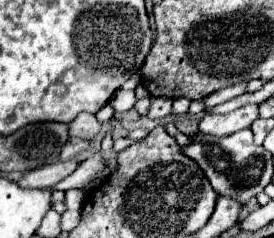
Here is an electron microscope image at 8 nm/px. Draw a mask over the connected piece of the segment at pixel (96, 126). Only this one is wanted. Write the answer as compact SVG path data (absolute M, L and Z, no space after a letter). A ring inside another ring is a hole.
M81 113L81 115L77 115L75 121L69 123L69 135L81 137L81 139L95 139L101 133L101 129L103 129L103 125L91 113Z

